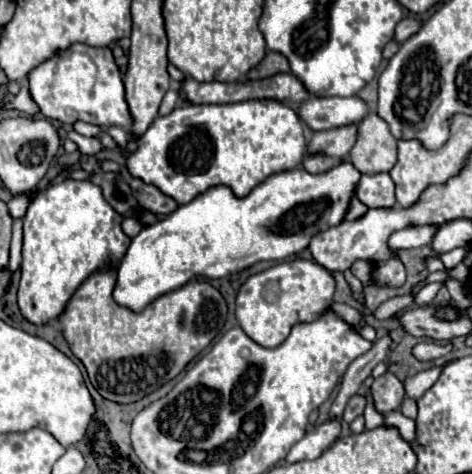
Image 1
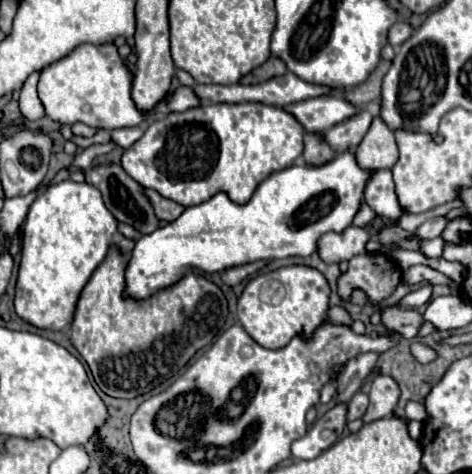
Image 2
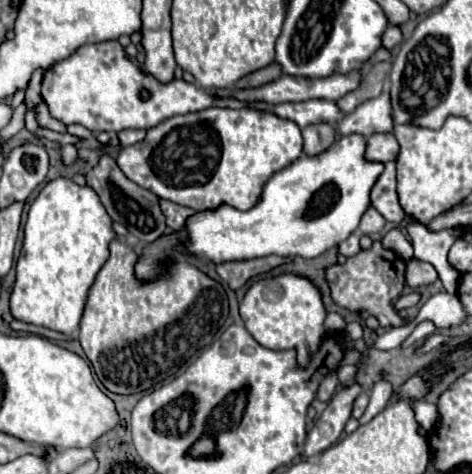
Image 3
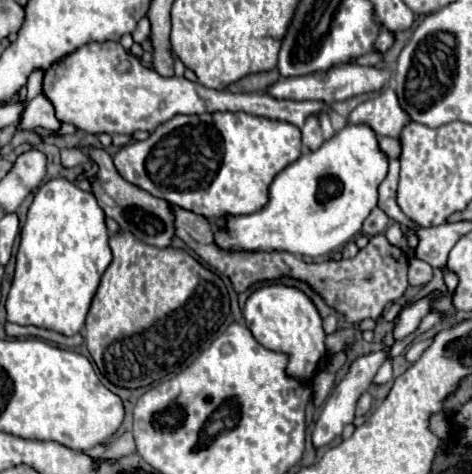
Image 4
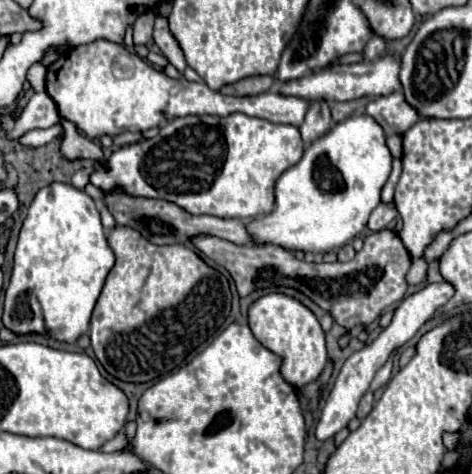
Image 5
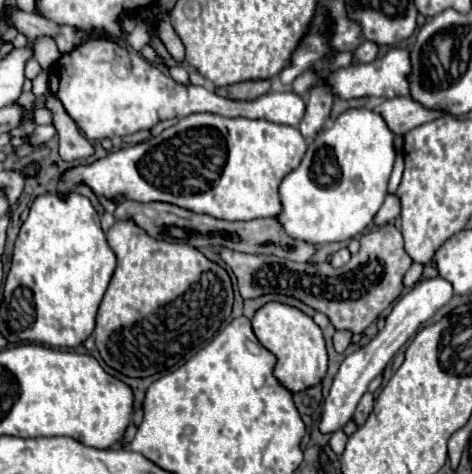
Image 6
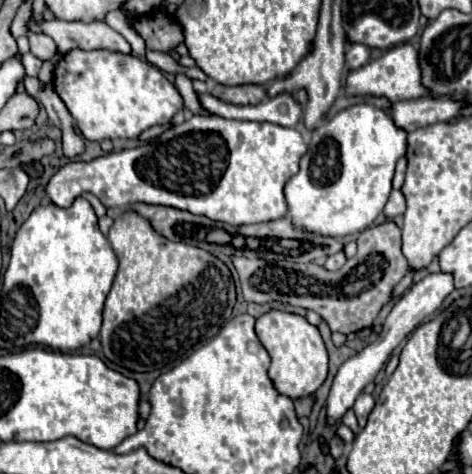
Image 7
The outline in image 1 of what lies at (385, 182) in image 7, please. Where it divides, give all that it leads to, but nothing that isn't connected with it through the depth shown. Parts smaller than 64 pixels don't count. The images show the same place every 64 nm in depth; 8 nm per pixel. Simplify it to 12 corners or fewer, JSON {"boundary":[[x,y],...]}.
{"boundary":[[272,174],[132,238],[114,300],[142,310],[194,276],[308,250],[360,176]]}

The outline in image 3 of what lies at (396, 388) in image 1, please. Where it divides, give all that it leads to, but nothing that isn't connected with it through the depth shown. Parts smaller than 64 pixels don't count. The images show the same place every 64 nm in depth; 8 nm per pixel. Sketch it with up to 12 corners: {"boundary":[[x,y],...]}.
{"boundary":[[386,380],[376,382],[370,404],[358,422],[366,424],[388,404],[394,390]]}

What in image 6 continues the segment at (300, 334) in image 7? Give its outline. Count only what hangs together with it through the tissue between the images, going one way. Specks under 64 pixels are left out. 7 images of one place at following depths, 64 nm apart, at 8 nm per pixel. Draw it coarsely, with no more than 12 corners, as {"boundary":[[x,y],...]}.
{"boundary":[[270,302],[252,328],[276,356],[274,376],[302,392],[326,376],[322,330]]}

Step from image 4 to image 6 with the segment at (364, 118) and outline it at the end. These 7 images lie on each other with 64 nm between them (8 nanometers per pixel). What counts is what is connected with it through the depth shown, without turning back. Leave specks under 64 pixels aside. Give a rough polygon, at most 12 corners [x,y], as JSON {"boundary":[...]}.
{"boundary":[[406,96],[384,100],[374,110],[388,128],[404,136],[442,118],[446,110],[426,108]]}

